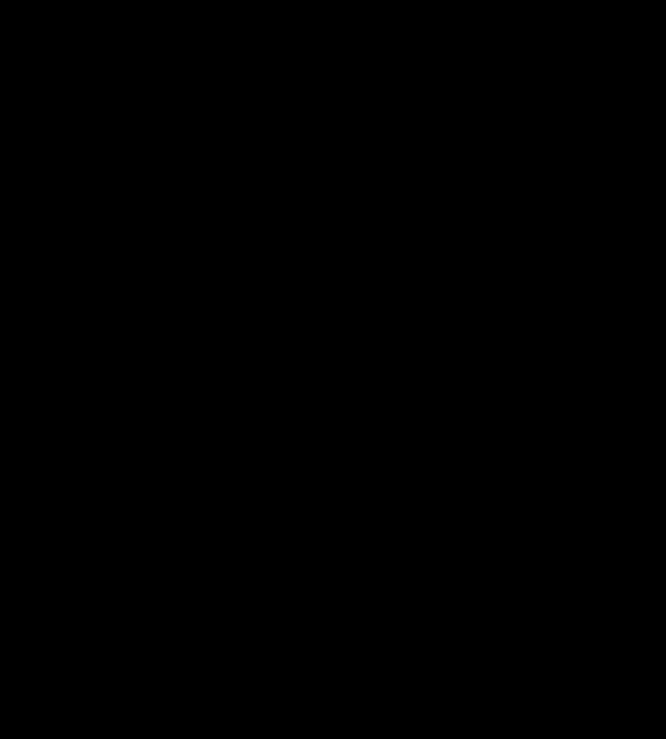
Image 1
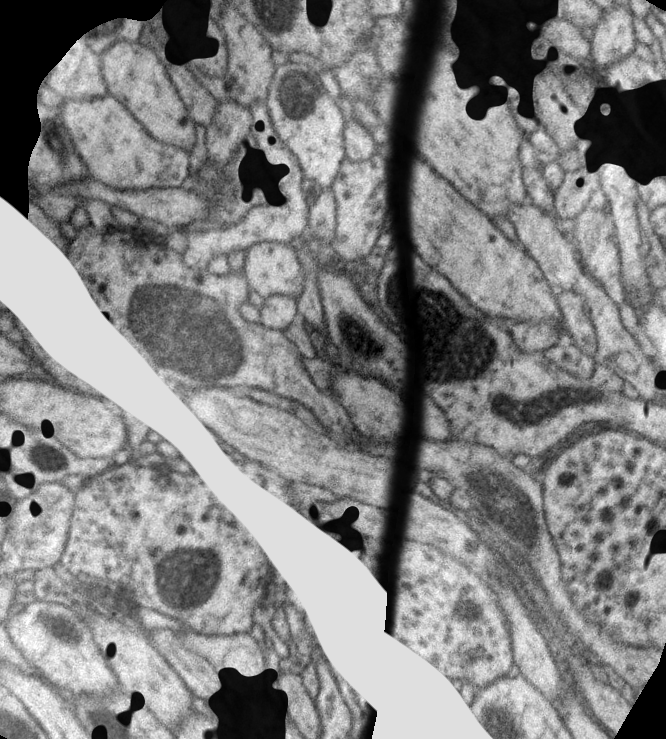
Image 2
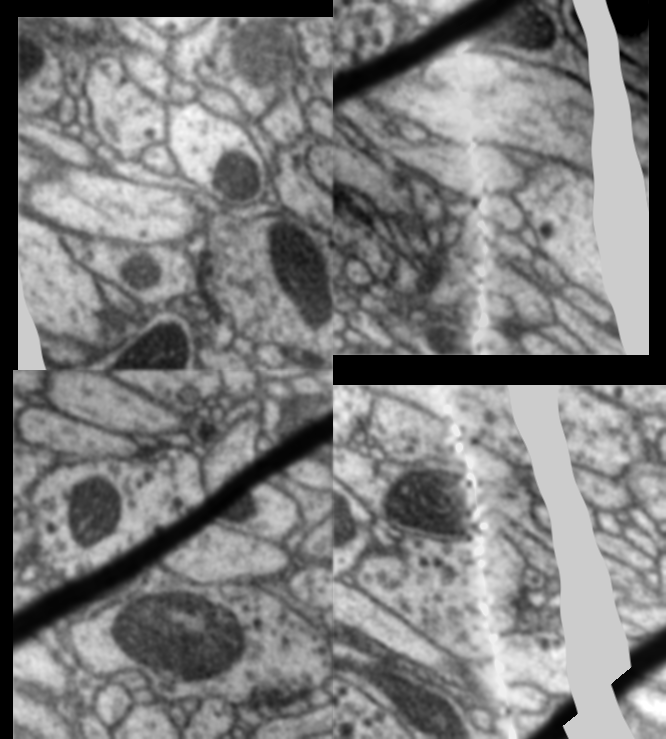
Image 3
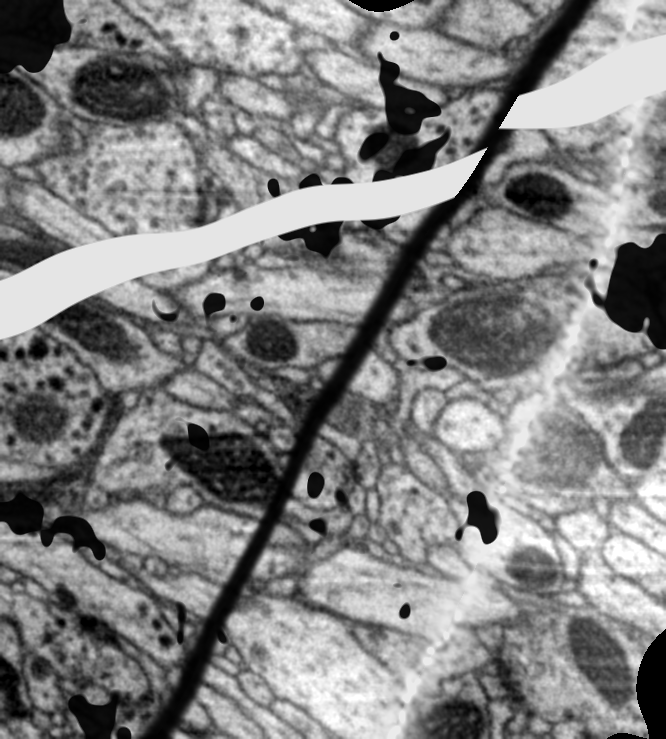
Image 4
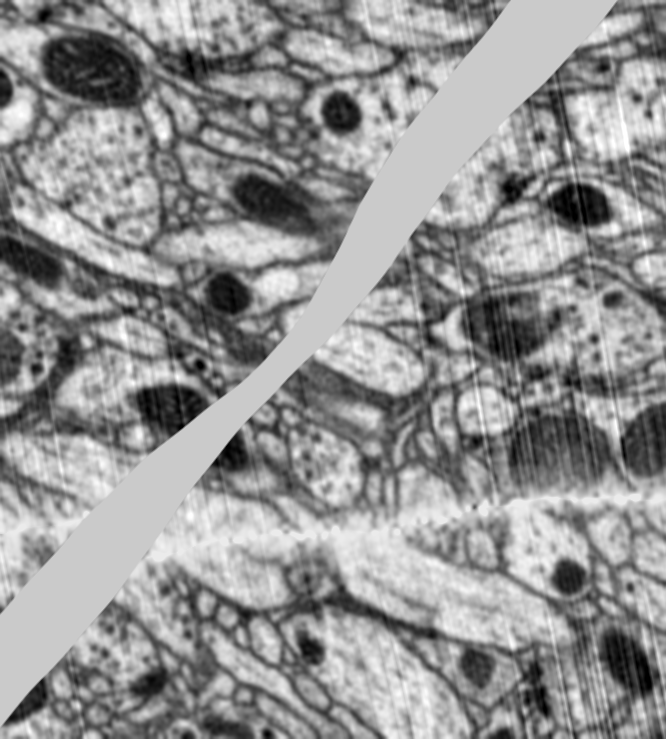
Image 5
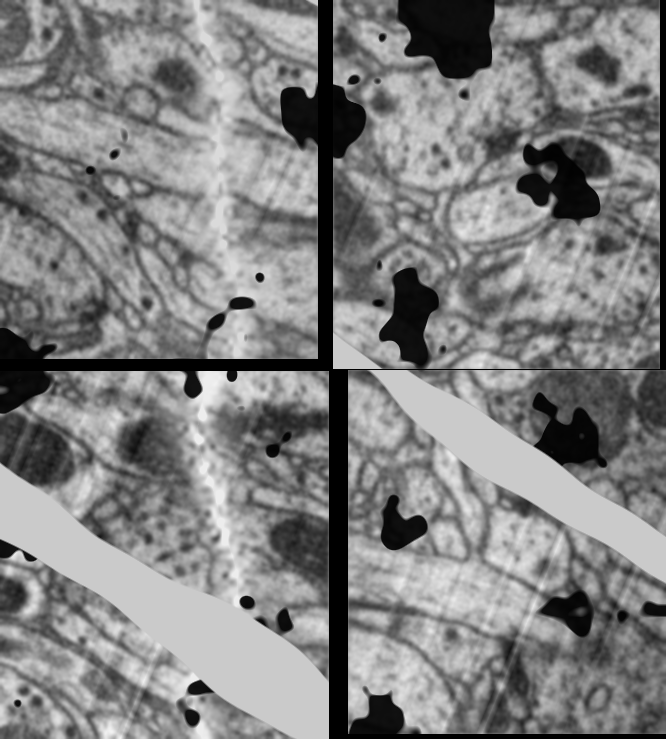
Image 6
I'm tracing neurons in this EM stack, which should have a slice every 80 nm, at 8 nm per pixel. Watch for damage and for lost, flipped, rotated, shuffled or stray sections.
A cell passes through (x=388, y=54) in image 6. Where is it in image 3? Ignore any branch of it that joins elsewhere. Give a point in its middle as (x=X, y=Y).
(x=40, y=427)

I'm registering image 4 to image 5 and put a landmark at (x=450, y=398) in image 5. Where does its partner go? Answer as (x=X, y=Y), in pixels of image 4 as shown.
(x=435, y=410)

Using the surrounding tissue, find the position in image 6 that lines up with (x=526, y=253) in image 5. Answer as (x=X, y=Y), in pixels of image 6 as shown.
(x=510, y=213)

